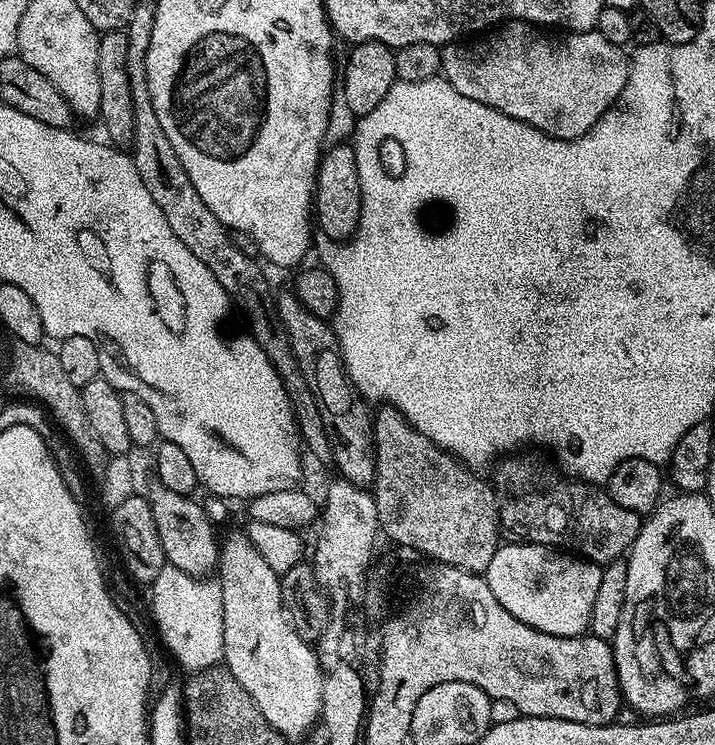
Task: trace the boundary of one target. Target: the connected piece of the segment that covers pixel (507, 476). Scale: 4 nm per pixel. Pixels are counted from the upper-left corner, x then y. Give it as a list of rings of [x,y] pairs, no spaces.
[[[520,454],[505,455],[495,465],[500,531],[509,541],[547,544],[601,566],[621,559],[631,549],[640,533],[641,513],[618,506],[603,487],[547,468],[536,456],[516,455]]]

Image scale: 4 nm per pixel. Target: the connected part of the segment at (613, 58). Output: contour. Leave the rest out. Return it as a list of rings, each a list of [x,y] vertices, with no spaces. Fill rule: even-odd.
[[[523,20],[505,23],[503,28],[504,33],[494,37],[492,45],[453,42],[440,48],[441,73],[458,94],[466,94],[466,98],[474,98],[474,102],[482,102],[482,106],[490,106],[502,114],[510,114],[510,118],[526,122],[559,140],[573,140],[586,134],[619,101],[628,81],[630,63],[621,45],[606,42],[595,30],[549,34],[543,27]]]

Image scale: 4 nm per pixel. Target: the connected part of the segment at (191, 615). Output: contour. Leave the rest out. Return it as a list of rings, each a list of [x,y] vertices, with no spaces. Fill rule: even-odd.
[[[165,566],[162,574],[154,578],[150,585],[152,591],[152,616],[155,631],[160,631],[173,661],[180,660],[185,673],[201,672],[215,668],[222,656],[222,637],[220,634],[220,589],[204,588],[203,579],[186,574],[182,570]]]

